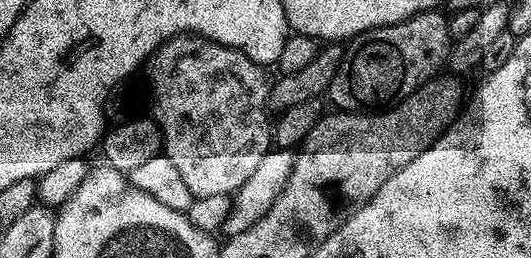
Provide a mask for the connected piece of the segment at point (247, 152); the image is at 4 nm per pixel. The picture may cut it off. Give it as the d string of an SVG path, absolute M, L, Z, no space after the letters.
M177 35L152 52L147 69L148 93L152 96L150 116L160 129L163 156L178 167L178 175L182 175L193 197L235 193L274 145L274 125L270 117L268 121L270 77L264 74L265 66L247 57L243 49L208 41L199 35Z

